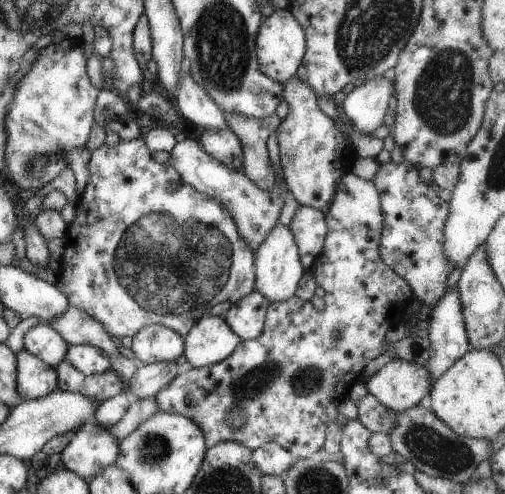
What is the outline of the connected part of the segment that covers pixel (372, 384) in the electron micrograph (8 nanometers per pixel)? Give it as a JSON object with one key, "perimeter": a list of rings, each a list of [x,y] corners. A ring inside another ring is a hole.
{"perimeter":[[[395,357],[370,376],[365,386],[382,404],[399,412],[430,394],[432,380],[427,367]]]}

